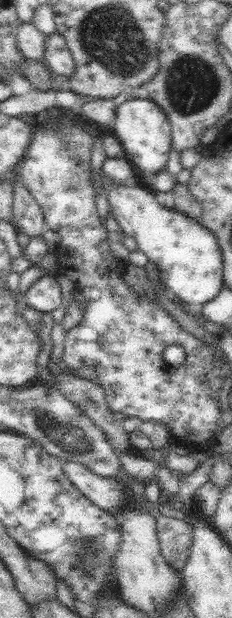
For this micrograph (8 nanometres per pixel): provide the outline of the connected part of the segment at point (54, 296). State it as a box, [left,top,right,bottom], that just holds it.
[25,274,64,313]

